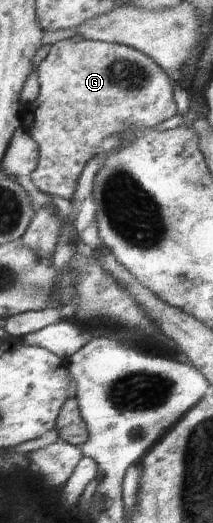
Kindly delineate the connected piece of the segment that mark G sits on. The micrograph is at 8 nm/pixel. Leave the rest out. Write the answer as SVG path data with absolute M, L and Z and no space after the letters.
M56 41L36 66L39 96L23 108L21 128L37 143L38 161L31 182L42 193L67 204L85 165L112 135L131 125L155 127L176 112L174 83L146 54L101 41Z

